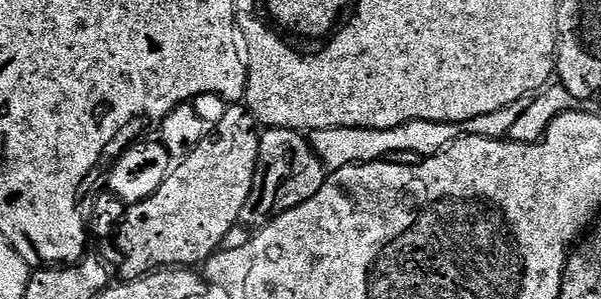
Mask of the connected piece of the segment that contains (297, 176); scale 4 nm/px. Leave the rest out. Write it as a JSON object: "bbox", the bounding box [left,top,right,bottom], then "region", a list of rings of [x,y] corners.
{"bbox":[221,129,327,251],"region":[[[266,129],[258,138],[258,162],[256,163],[256,175],[252,183],[252,191],[248,195],[248,203],[244,203],[244,211],[240,211],[238,224],[232,227],[232,231],[228,231],[228,235],[224,235],[221,249],[236,251],[236,247],[244,247],[244,243],[248,243],[251,239],[251,231],[261,229],[262,226],[280,216],[284,211],[292,211],[292,207],[300,207],[300,203],[312,199],[312,195],[316,195],[316,191],[320,191],[320,187],[326,182],[327,176],[326,166],[314,154],[309,140],[299,130]]]}

